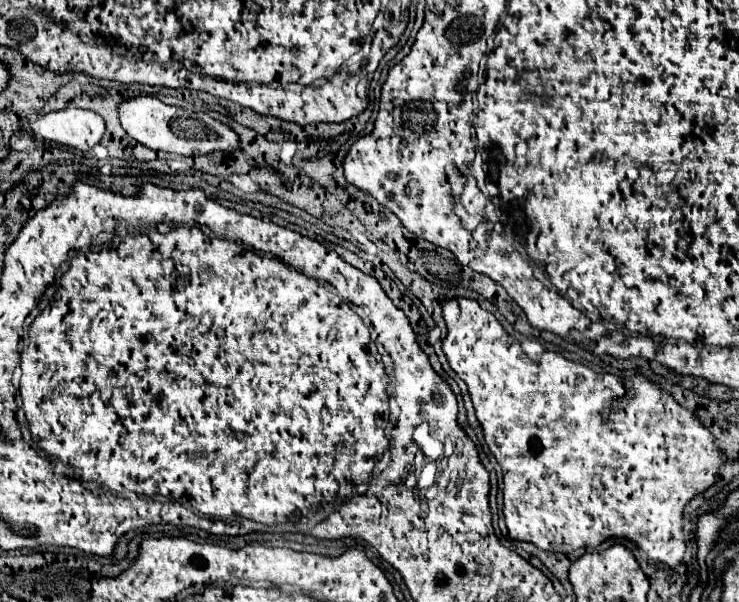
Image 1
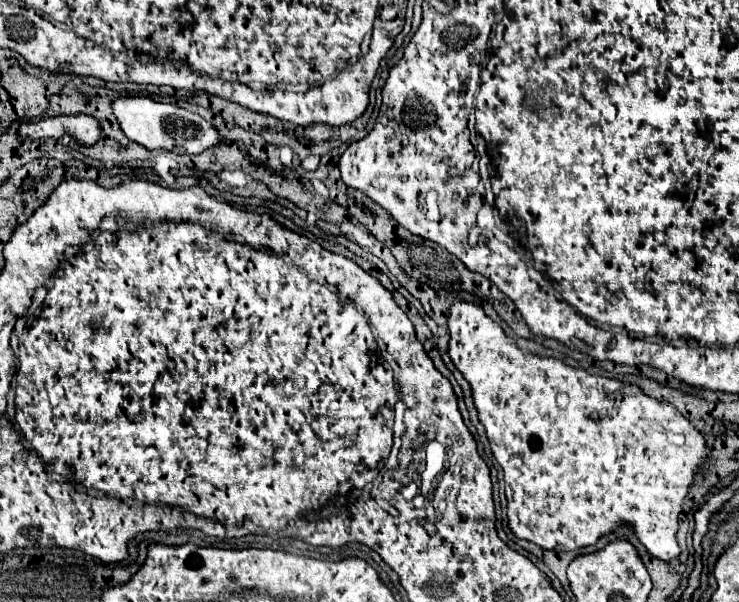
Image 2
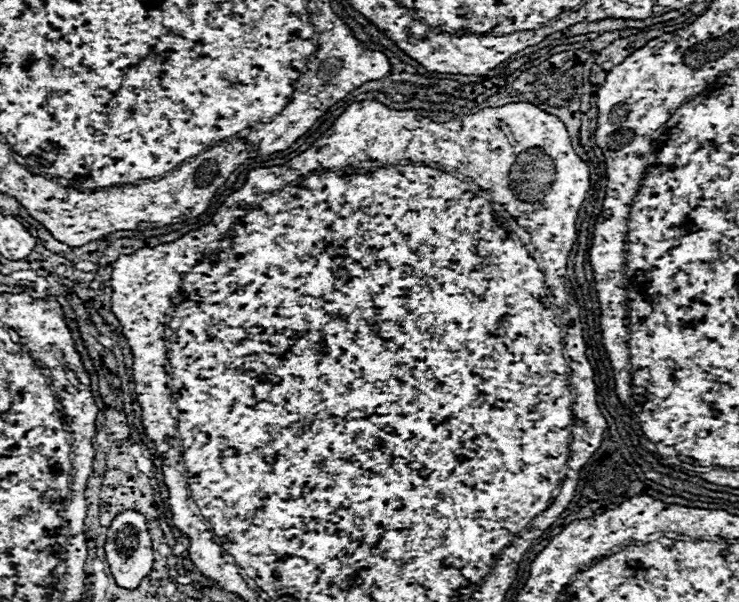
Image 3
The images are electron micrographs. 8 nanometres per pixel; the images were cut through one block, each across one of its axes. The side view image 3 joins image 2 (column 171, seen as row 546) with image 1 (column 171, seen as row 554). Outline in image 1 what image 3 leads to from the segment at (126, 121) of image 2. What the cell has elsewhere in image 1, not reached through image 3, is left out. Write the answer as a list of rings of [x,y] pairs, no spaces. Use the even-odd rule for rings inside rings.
[[[136,96],[132,100],[126,100],[120,104],[118,112],[124,130],[134,140],[156,152],[162,150],[180,156],[202,156],[210,152],[232,154],[240,148],[240,138],[230,126],[214,120],[206,112],[188,112],[186,108],[168,106],[154,96]]]

